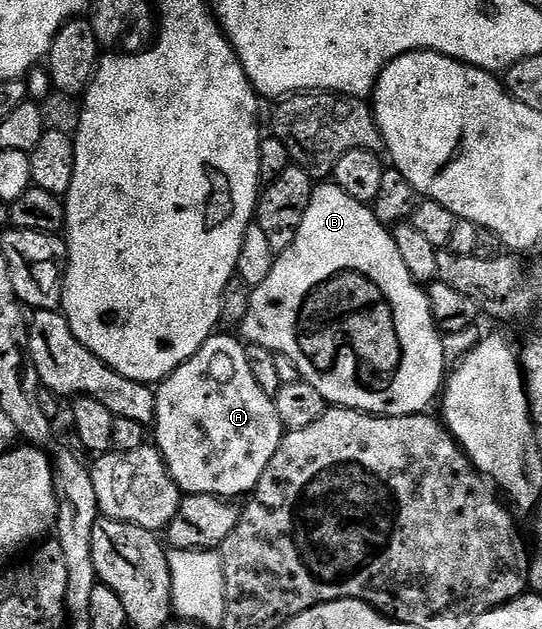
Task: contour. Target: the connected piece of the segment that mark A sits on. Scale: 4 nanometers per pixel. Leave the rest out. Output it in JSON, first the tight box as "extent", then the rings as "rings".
{"extent":[153,333,285,501],"rings":[[[222,333],[212,335],[189,361],[158,384],[155,391],[153,443],[163,454],[173,481],[184,496],[212,495],[228,501],[238,500],[238,495],[250,496],[269,461],[273,461],[273,453],[277,453],[285,434],[281,417],[277,417],[274,398],[267,396],[257,383],[246,356],[246,346],[236,339]]]}

